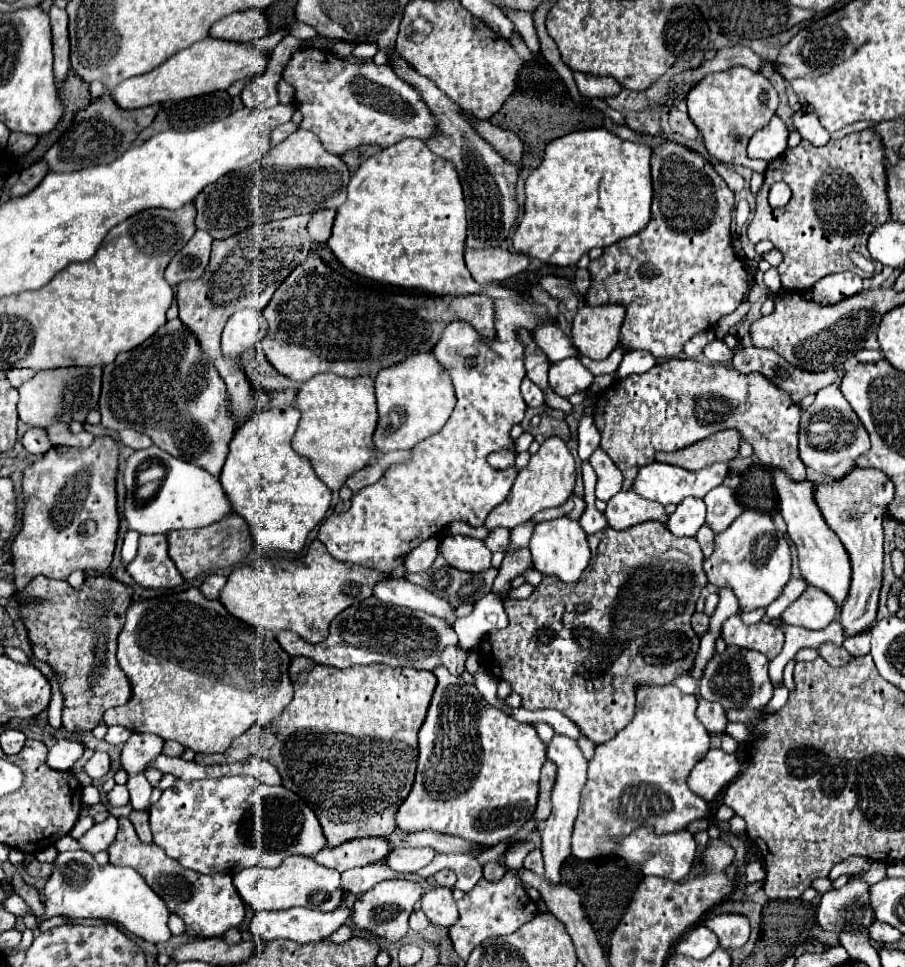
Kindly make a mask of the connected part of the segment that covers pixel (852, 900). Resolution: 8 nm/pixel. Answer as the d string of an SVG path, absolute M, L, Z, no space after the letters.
M851 875L841 889L821 895L815 917L825 931L869 931L875 921L875 913L869 907L869 883Z

